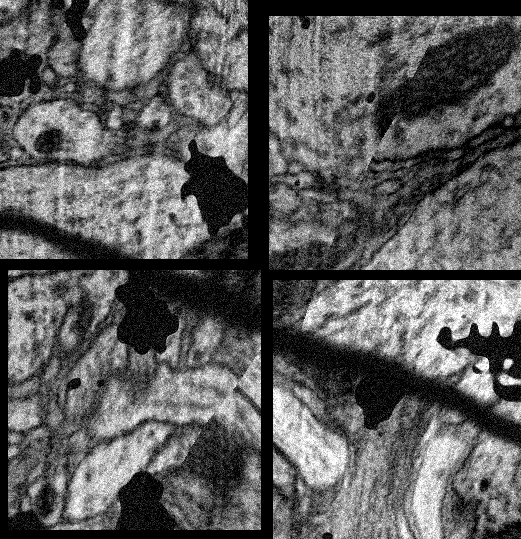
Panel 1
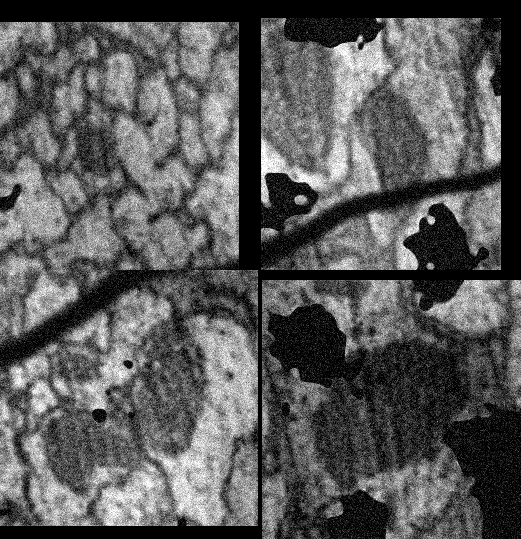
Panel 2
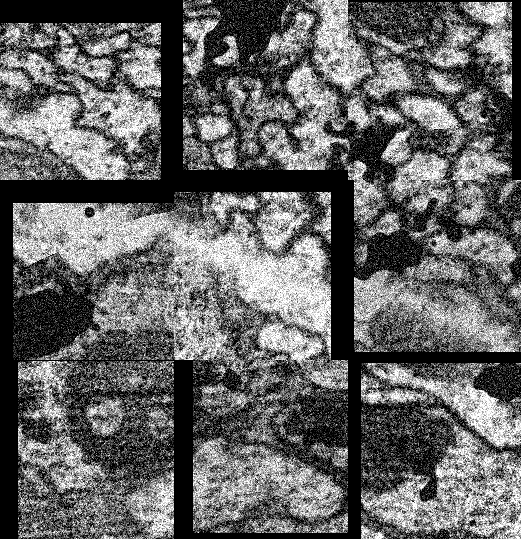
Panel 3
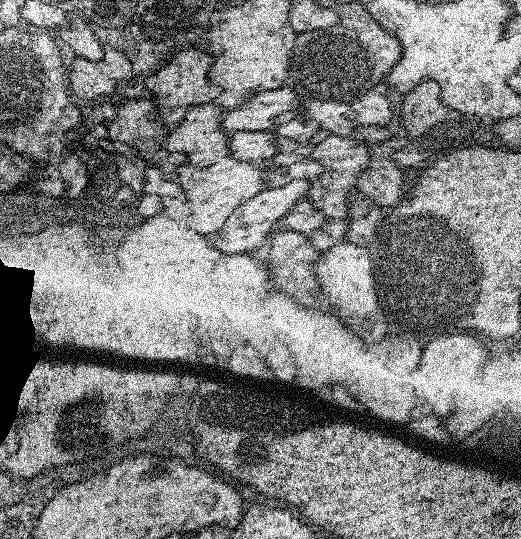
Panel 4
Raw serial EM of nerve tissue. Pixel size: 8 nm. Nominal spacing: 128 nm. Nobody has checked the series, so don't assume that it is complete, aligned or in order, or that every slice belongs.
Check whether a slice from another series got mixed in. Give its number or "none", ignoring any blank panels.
1

